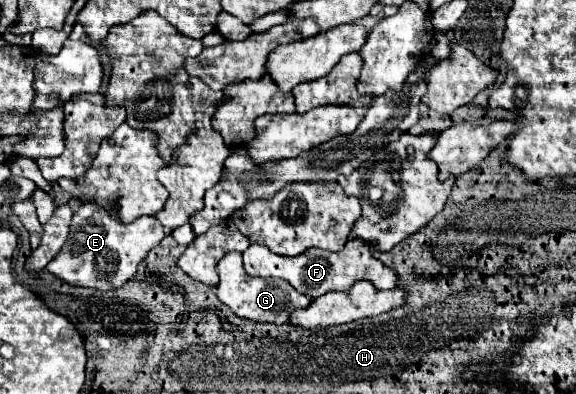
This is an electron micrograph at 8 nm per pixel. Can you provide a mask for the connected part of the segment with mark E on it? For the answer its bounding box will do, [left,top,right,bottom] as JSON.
[46,203,166,291]

